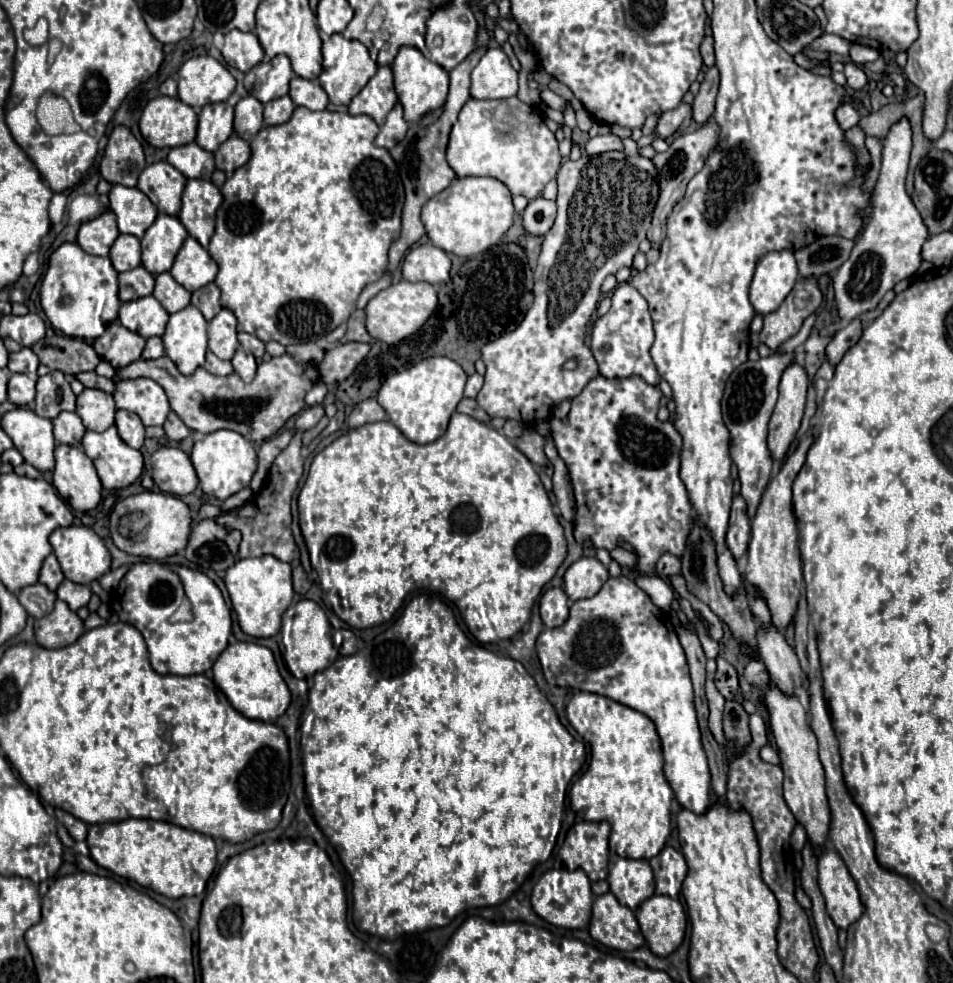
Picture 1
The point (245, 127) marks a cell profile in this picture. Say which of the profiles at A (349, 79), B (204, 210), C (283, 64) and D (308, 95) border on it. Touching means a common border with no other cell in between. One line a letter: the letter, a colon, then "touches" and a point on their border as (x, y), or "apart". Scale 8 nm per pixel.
A: apart
B: apart
C: touches (255, 97)
D: apart

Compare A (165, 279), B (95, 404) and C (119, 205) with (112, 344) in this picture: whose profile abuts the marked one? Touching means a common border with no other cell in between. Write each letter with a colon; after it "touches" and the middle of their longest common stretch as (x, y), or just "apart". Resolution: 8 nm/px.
A: apart
B: apart
C: apart

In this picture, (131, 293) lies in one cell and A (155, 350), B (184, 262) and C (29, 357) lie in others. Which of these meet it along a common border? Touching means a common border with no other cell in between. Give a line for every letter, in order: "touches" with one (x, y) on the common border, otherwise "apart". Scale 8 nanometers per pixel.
A: apart
B: apart
C: apart

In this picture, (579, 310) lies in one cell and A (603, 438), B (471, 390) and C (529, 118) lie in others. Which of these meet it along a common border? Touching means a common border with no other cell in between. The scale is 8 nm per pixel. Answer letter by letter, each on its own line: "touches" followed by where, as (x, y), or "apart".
A: touches (584, 387)
B: touches (481, 388)
C: touches (558, 170)

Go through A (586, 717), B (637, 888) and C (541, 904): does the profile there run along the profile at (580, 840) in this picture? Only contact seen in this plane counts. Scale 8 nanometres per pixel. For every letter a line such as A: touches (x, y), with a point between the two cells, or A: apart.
A: touches (607, 823)
B: touches (607, 865)
C: touches (582, 870)

